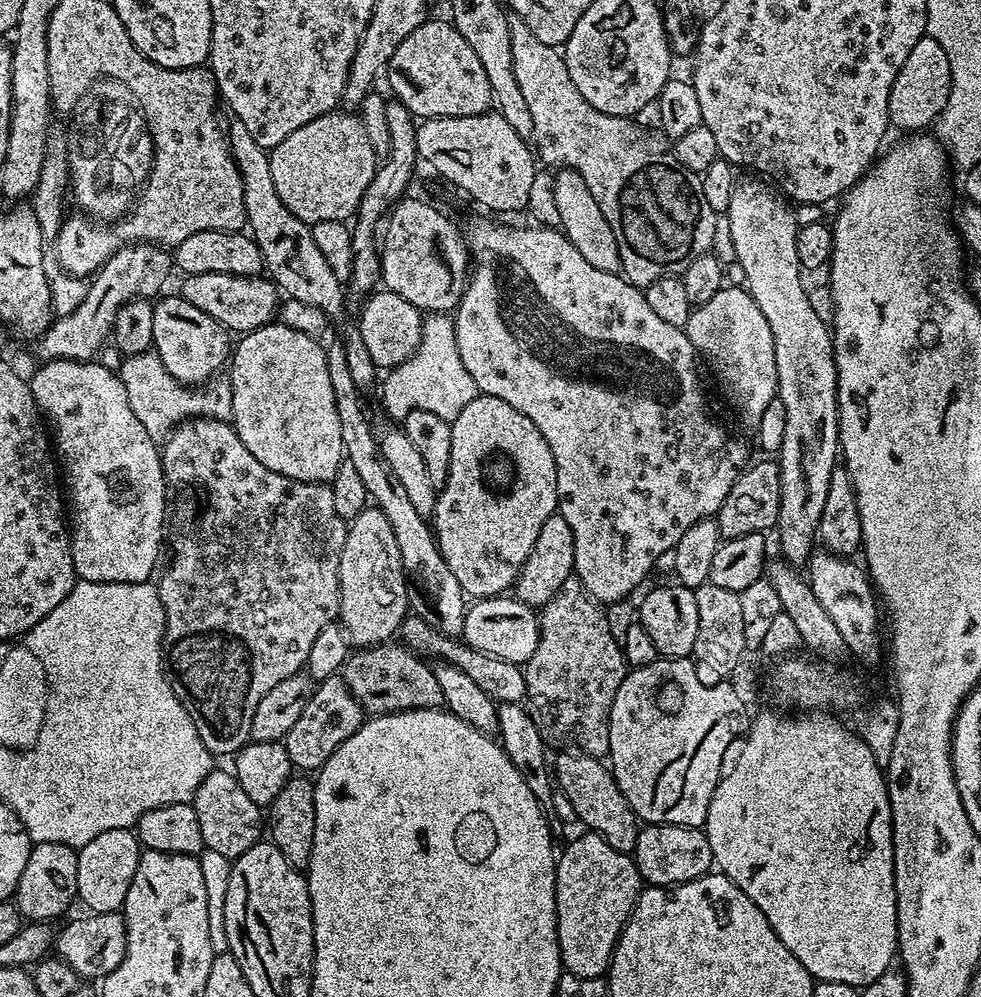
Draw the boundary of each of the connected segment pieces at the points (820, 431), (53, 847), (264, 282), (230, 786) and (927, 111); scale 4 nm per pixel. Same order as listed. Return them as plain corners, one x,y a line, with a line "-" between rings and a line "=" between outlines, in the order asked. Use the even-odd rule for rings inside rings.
752,179
756,180
736,181
726,213
728,236
732,239
732,252
748,279
748,293
758,302
766,322
770,322
770,334
774,334
778,397
786,406
786,432
778,453
782,502
774,532
780,535
779,555
793,566
804,566
818,544
822,509
826,507
830,478
840,456
840,407
836,404
832,330
828,322
814,314
801,287
795,211
773,191
767,179
=
62,842
33,844
30,858
26,858
26,870
18,878
14,903
21,917
28,922
56,922
56,919
77,899
78,882
77,849
62,846
=
194,274
181,279
179,295
190,306
198,306
202,314
218,321
225,330
232,334
253,332
277,319
282,296
271,279
259,276
235,276
234,274
=
213,770
202,778
195,796
190,801
192,809
198,814
198,826
202,829
205,849
216,856
225,856
228,862
246,854
250,846
262,840
262,808
248,797
246,790
236,781
231,771
=
925,34
914,45
914,50
910,50
906,62
902,62
902,70
898,70
898,78
894,78
894,86
890,86
888,118
891,127
905,128
903,131
908,134
931,129
939,121
950,98
951,85
950,61
946,58
946,50
942,50
934,38

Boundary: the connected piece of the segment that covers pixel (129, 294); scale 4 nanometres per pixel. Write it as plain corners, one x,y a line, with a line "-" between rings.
147,242
125,244
87,281
86,296
77,308
72,313
53,319
44,331
44,335
35,341
34,347
37,354
41,356
39,359
47,362
49,360
92,360
99,357
100,349
109,343
114,318
118,318
120,307
130,303
131,300
152,300
159,297
165,291
164,283
167,282
171,272
174,272
174,256
167,247

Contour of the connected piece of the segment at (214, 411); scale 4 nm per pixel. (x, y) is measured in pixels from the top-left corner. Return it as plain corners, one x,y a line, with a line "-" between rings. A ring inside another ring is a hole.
155,350
123,357
118,371
122,386
126,386
126,398
130,398
130,410
138,417
138,422
146,429
146,434
157,442
167,440
168,435
185,420
207,416
209,420
232,419
232,385
227,379
213,378
203,386
179,384
162,366

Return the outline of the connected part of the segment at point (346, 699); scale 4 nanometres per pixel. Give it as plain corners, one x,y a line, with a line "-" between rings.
337,674
319,681
306,702
306,710
302,710
298,722
290,726
290,734
286,734
282,741
286,754
290,754
293,769
320,769
328,761
330,754
334,754
334,750
338,750
338,746
342,746
342,742
346,742
350,734
364,725
365,719
365,710
354,698
354,694
350,694
343,675

